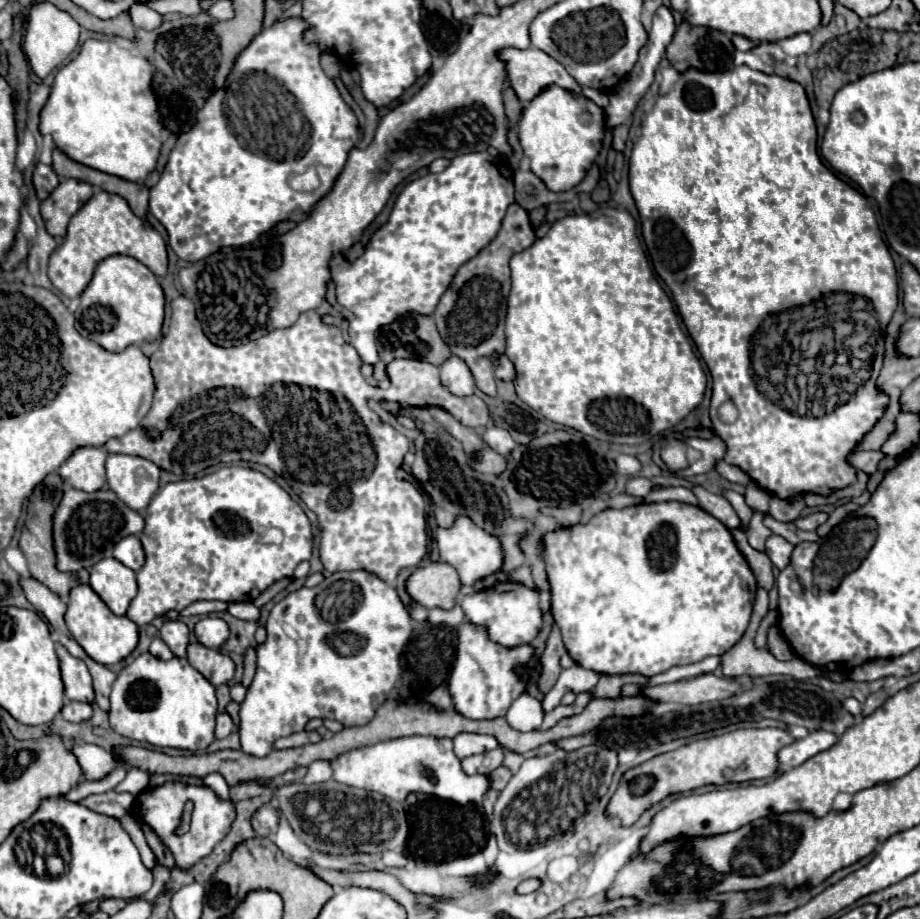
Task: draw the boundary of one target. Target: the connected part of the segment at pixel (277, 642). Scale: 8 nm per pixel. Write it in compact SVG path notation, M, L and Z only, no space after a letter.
M340 571L340 573L334 573L332 577L324 579L320 585L316 587L302 587L294 593L288 593L280 603L274 605L274 609L270 611L268 615L268 621L266 621L266 631L268 631L268 637L264 643L260 643L256 647L256 675L254 675L254 681L252 685L248 687L248 693L246 693L246 699L240 703L240 741L242 741L242 751L248 753L248 755L254 755L254 757L266 757L270 751L272 751L272 745L276 739L280 737L286 737L286 735L292 735L296 731L304 731L306 723L314 717L320 717L320 719L336 719L340 721L344 727L354 727L354 725L366 725L376 709L386 701L386 697L394 691L396 683L400 681L400 675L402 675L402 669L400 669L400 655L402 655L402 649L404 645L408 643L410 639L410 633L412 633L412 619L406 611L406 607L402 605L398 593L394 587L390 587L388 583L384 583L382 579L378 579L376 575L372 573L366 573L366 571Z

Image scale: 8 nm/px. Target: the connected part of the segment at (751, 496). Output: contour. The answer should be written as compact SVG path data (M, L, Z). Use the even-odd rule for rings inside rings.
M750 483L750 485L746 487L744 497L746 497L746 503L748 503L754 511L768 511L768 501L770 501L770 495L768 495L766 491L762 491L758 485Z

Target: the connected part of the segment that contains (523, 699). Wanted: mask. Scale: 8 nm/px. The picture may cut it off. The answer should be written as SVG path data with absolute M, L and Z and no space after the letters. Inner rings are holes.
M528 693L520 695L512 707L508 709L508 725L512 729L522 729L522 731L534 731L542 725L544 713L542 713L542 705L538 699L530 697Z

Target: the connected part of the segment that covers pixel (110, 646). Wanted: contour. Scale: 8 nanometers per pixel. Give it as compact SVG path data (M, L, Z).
M78 585L70 591L68 611L66 611L66 625L82 645L82 649L102 665L114 665L126 659L134 647L138 645L138 625L128 617L114 615L106 603L92 591L90 585Z

